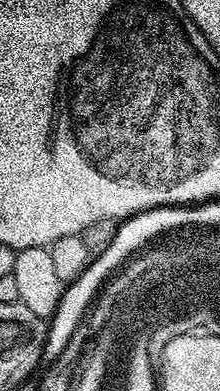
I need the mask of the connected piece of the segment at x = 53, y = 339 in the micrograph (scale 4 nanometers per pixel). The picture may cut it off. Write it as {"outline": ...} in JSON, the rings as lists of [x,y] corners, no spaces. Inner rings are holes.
{"outline":[[[152,209],[144,212],[139,212],[135,216],[127,217],[118,228],[116,238],[113,239],[112,245],[104,252],[104,254],[95,257],[89,266],[89,269],[80,276],[80,278],[65,287],[60,300],[60,305],[56,308],[51,316],[46,331],[45,345],[41,350],[41,358],[39,363],[44,366],[49,366],[58,360],[60,354],[63,353],[68,341],[74,338],[74,335],[81,327],[80,318],[85,317],[89,306],[95,301],[98,291],[101,289],[103,282],[107,279],[106,274],[116,265],[118,265],[128,254],[136,251],[150,240],[159,239],[162,234],[159,232],[158,224],[150,224],[150,216]]]}

